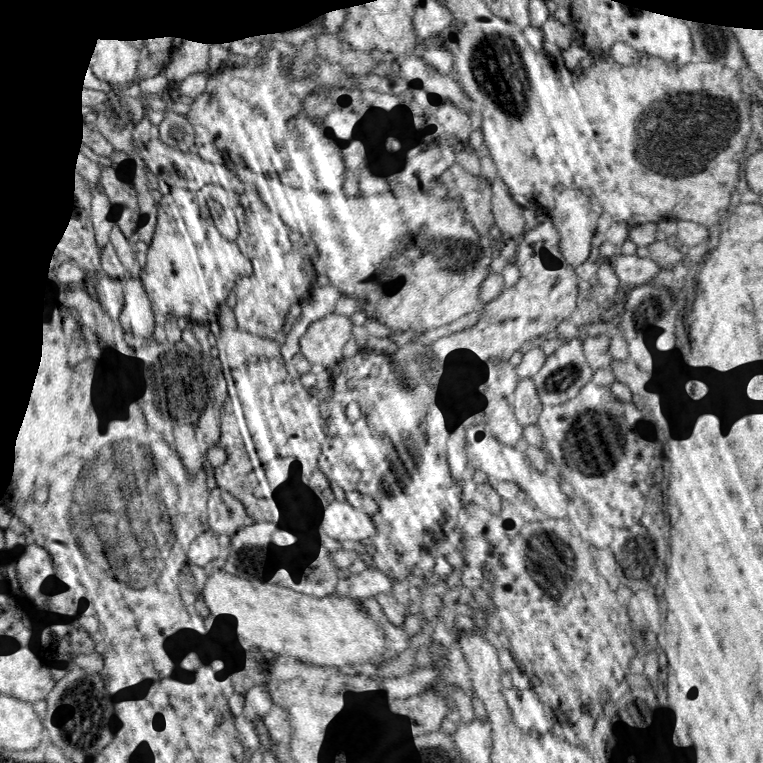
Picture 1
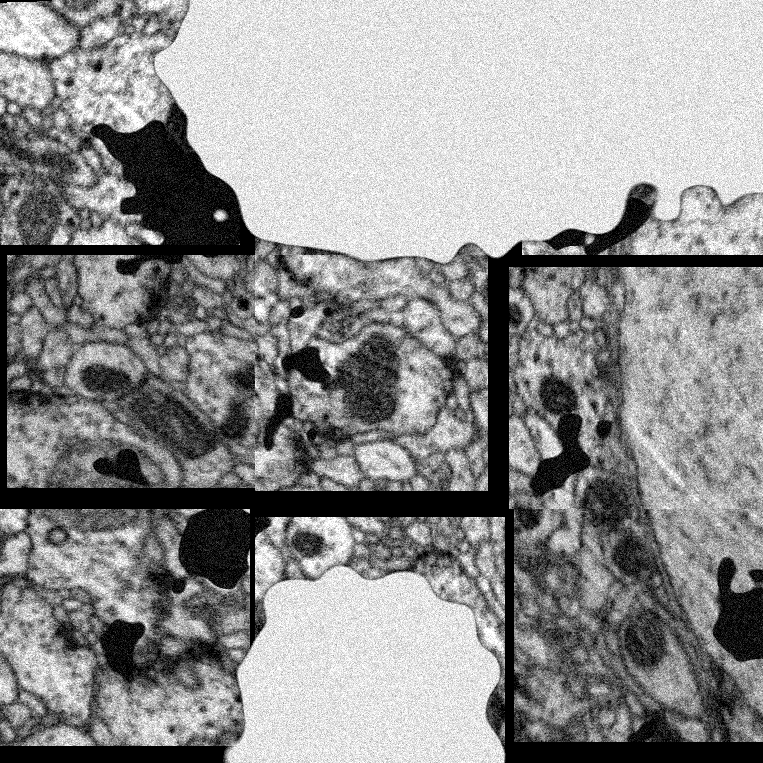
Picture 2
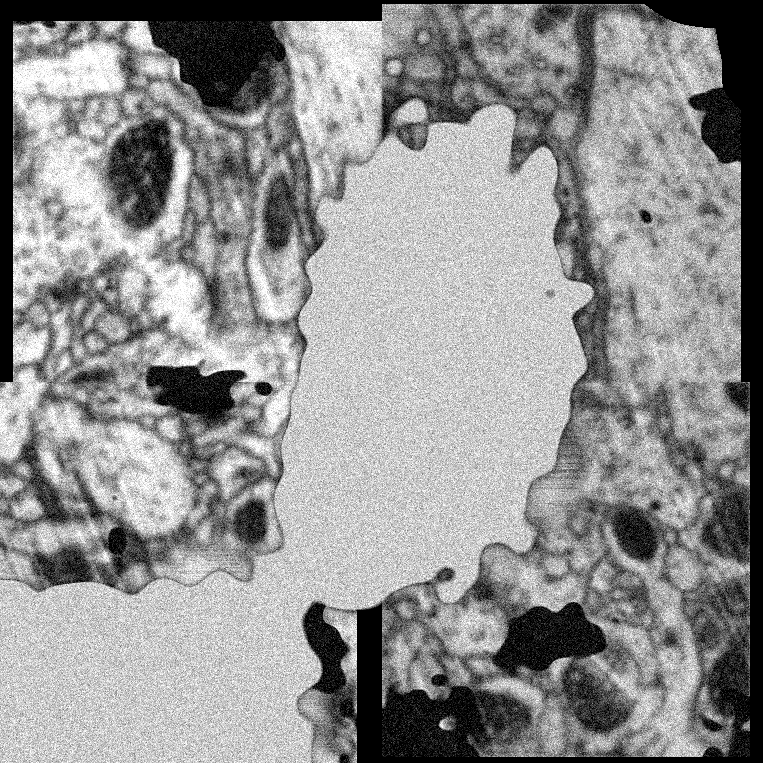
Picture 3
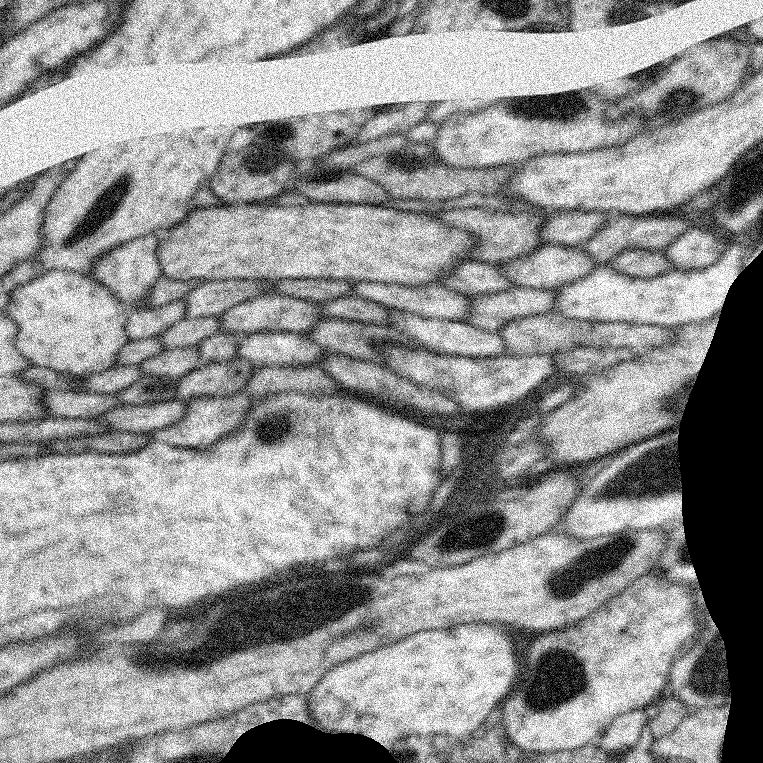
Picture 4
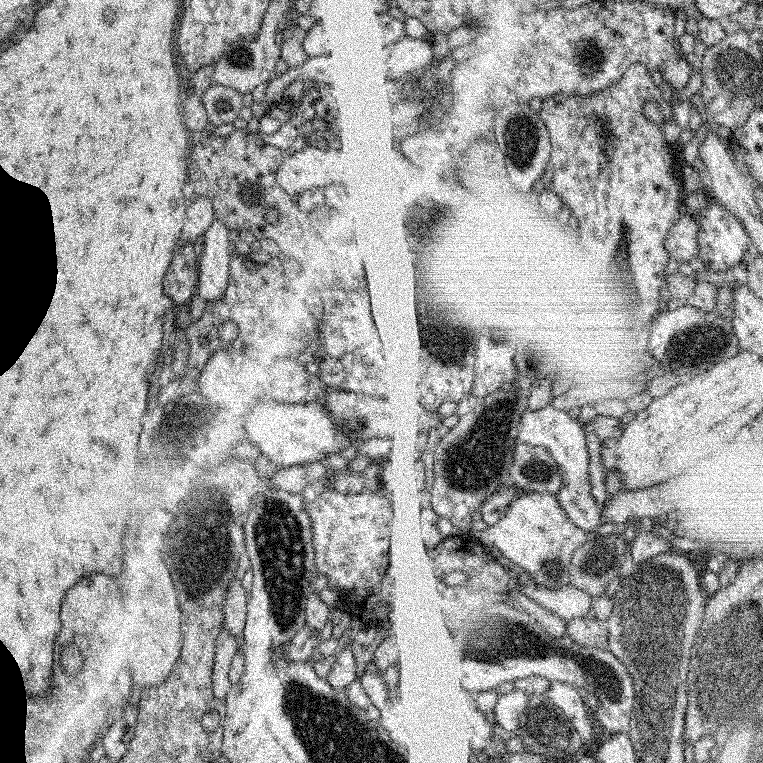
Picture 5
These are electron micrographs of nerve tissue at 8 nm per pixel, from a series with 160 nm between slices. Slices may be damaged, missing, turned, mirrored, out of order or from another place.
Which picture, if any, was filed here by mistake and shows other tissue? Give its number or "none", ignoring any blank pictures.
4

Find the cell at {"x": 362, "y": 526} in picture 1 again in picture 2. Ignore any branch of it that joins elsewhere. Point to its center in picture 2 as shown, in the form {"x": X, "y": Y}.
{"x": 383, "y": 460}

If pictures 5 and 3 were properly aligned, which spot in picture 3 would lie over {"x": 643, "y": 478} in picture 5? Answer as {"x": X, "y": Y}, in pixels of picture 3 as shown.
{"x": 153, "y": 502}

